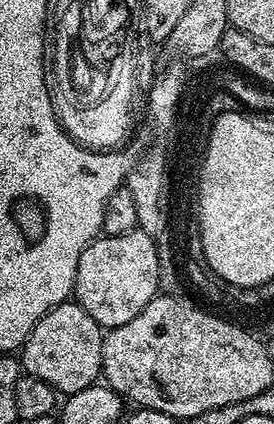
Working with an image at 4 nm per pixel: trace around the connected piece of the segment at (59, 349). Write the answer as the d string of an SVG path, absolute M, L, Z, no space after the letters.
M64 302L50 308L33 326L29 338L21 349L21 368L33 378L41 378L59 394L85 390L100 379L103 370L104 329L99 327L82 306Z

